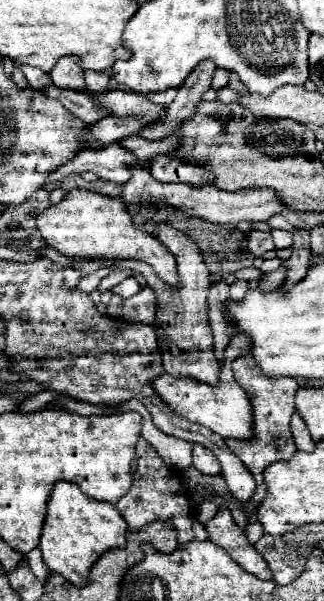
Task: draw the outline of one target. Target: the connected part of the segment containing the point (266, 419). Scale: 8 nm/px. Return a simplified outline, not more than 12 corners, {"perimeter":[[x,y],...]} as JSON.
{"perimeter":[[249,353],[231,363],[249,395],[253,439],[225,443],[263,483],[297,449],[297,379],[265,379]]}

